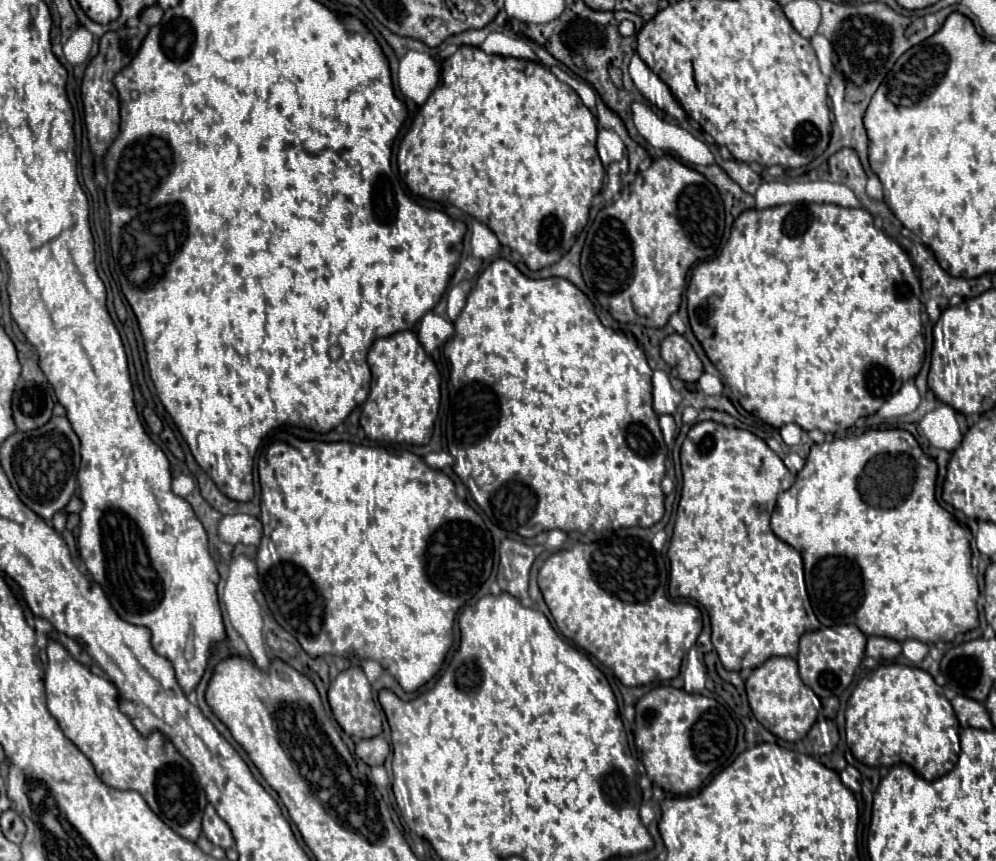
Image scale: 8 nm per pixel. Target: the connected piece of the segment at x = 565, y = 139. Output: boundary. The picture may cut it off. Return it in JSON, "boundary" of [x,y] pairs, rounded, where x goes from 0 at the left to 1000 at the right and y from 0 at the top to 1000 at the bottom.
{"boundary":[[[464,52],[454,66],[450,66],[444,73],[444,96],[436,103],[436,108],[424,122],[424,127],[422,127],[420,136],[416,138],[412,152],[404,161],[402,173],[400,173],[400,201],[406,208],[406,213],[410,215],[414,226],[432,231],[432,233],[440,233],[440,236],[452,236],[452,238],[464,243],[466,247],[474,250],[476,254],[492,261],[492,266],[498,271],[500,280],[506,287],[520,292],[524,296],[526,305],[530,308],[530,312],[540,315],[540,312],[546,312],[546,310],[562,303],[562,298],[572,292],[580,271],[590,259],[592,236],[594,236],[596,226],[604,220],[606,203],[608,203],[608,196],[606,196],[606,192],[600,182],[600,175],[598,175],[598,157],[600,157],[598,136],[582,117],[580,108],[572,99],[560,94],[554,82],[546,80],[546,75],[526,71],[526,69],[510,69],[510,66],[502,66],[502,64],[488,64],[480,55]]]}

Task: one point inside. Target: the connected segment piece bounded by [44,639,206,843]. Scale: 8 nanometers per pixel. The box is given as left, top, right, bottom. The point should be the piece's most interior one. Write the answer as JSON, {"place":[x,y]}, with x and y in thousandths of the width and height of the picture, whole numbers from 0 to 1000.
{"place":[86,820]}

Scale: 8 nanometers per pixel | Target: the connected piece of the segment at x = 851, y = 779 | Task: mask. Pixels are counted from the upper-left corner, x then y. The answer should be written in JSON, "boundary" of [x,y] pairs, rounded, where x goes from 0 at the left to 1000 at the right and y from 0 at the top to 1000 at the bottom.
{"boundary":[[[851,891],[843,898],[845,909],[853,916],[853,919],[863,919],[863,898],[857,891]]]}

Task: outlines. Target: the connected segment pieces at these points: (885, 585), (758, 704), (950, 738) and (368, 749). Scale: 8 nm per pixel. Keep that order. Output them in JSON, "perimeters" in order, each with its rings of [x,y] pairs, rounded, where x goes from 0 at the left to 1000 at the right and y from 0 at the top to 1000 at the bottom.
{"perimeters":[[[[873,498],[861,508],[847,508],[847,510],[837,510],[833,515],[825,517],[815,517],[813,528],[809,533],[807,545],[801,549],[799,561],[787,570],[781,577],[779,591],[775,596],[775,617],[795,633],[807,649],[807,672],[809,672],[809,684],[811,693],[815,698],[817,714],[821,721],[829,728],[837,726],[847,726],[855,724],[861,731],[865,731],[867,738],[882,738],[882,740],[892,740],[898,744],[910,744],[910,742],[922,742],[930,749],[938,749],[942,744],[956,744],[962,735],[970,735],[982,728],[982,707],[980,707],[980,696],[984,691],[980,667],[975,657],[976,640],[974,639],[974,627],[976,619],[973,613],[962,607],[962,605],[944,589],[940,582],[940,554],[942,554],[942,542],[936,531],[932,531],[922,512],[908,498]]],[[[775,763],[767,772],[755,779],[749,789],[749,805],[757,833],[779,856],[787,861],[805,858],[819,837],[819,821],[813,812],[813,798],[809,798],[801,784],[801,770],[793,763]]],[[[884,772],[880,779],[873,779],[857,800],[849,821],[849,861],[855,870],[855,877],[867,889],[896,891],[898,886],[910,886],[930,907],[940,907],[954,898],[962,884],[964,842],[954,814],[948,807],[948,800],[938,793],[934,782],[912,775],[912,772]]],[[[382,854],[376,858],[363,858],[361,863],[357,863],[357,877],[371,891],[386,889],[390,875],[392,875],[392,868],[386,861],[386,856],[382,856]]]]}

